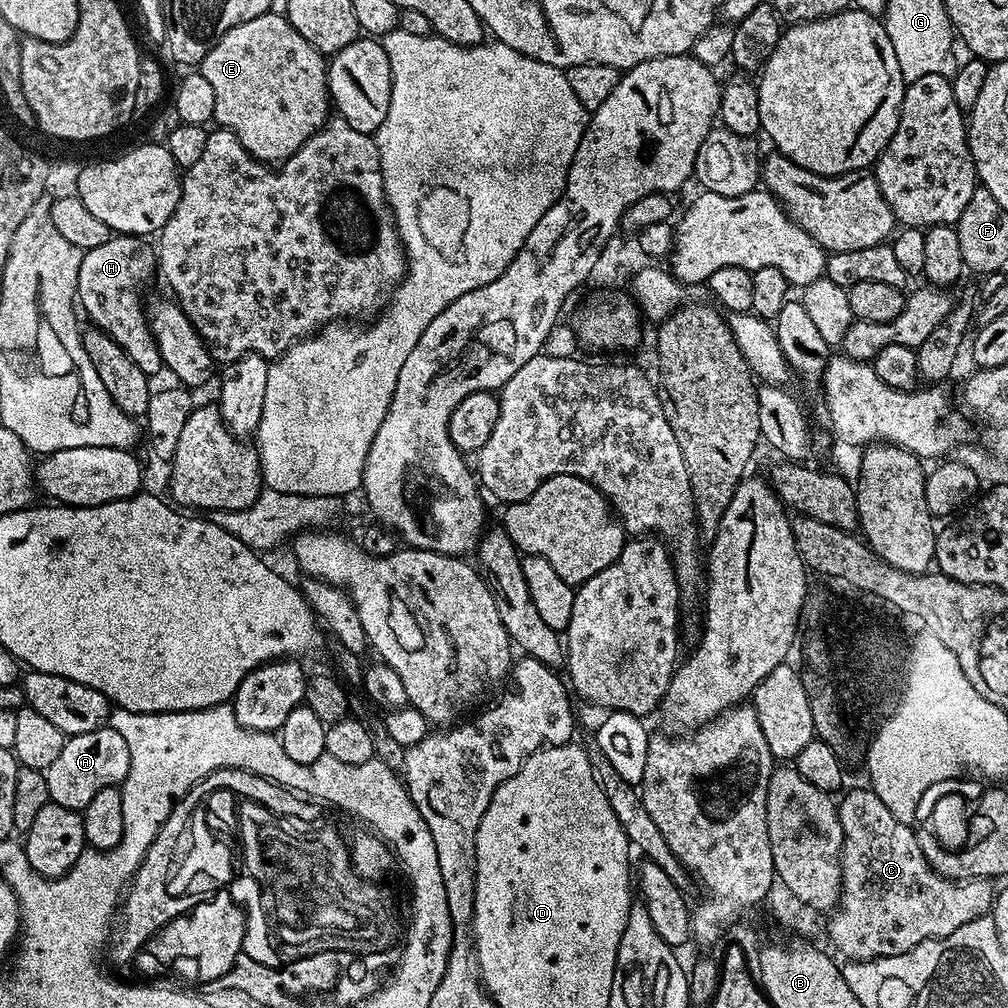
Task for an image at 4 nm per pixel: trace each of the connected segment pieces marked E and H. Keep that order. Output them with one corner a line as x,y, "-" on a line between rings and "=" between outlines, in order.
276,10
234,26
209,50
198,71
214,90
212,120
236,135
261,164
283,164
330,119
325,57
=
112,234
109,235
106,242
102,242
102,246
87,249
82,258
82,266
78,270
76,294
79,307
80,304
84,307
85,314
94,322
92,324
113,339
134,360
135,365
152,378
155,377
156,371
161,371
162,361
152,329
148,327
146,300
144,304
143,298
140,297
144,292
144,283
151,278
152,272
154,276
158,268
157,253
154,251
153,245
151,248
148,243
147,239
139,236

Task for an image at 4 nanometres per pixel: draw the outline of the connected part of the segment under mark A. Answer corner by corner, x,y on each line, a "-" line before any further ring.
114,726
90,730
90,734
67,737
58,759
50,762
44,772
49,801
58,806
82,810
94,798
94,794
98,794
98,790
123,785
130,770
131,755
132,751
126,750
126,738
122,738

